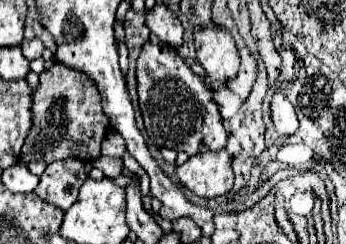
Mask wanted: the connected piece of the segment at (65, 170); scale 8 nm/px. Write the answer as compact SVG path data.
M73 157L61 159L47 165L35 193L47 203L53 203L65 211L77 201L77 193L85 179L87 179L87 173L83 169L83 161Z

